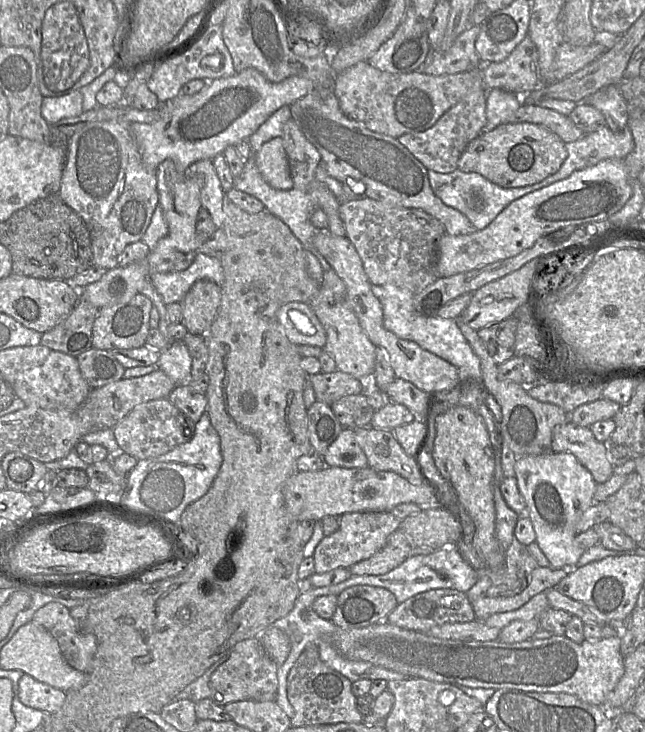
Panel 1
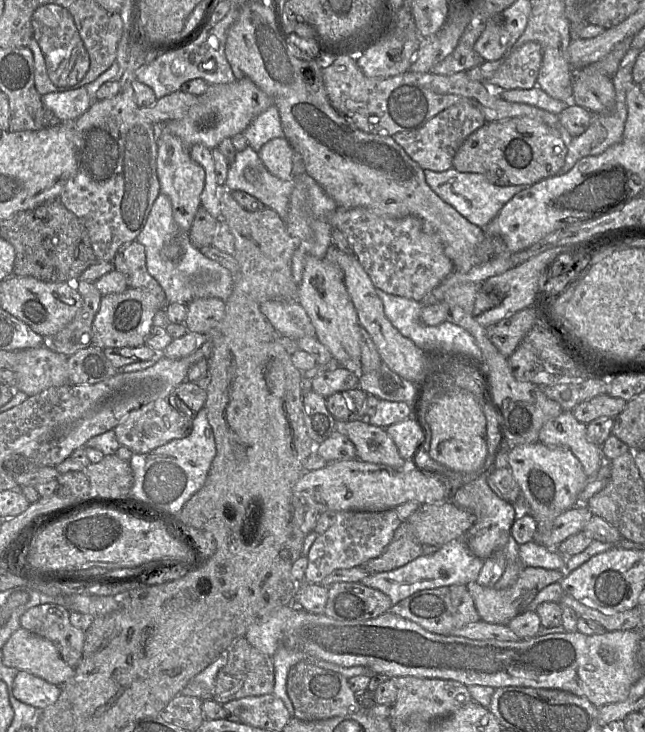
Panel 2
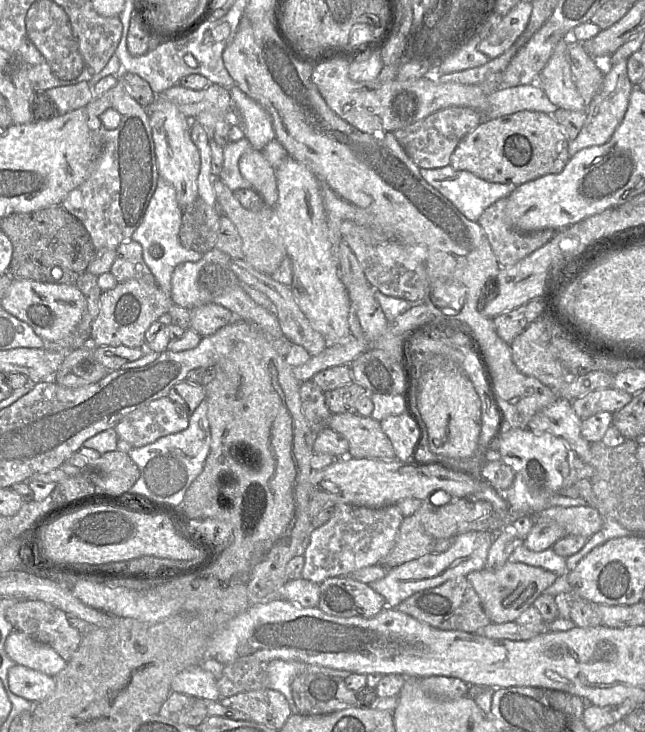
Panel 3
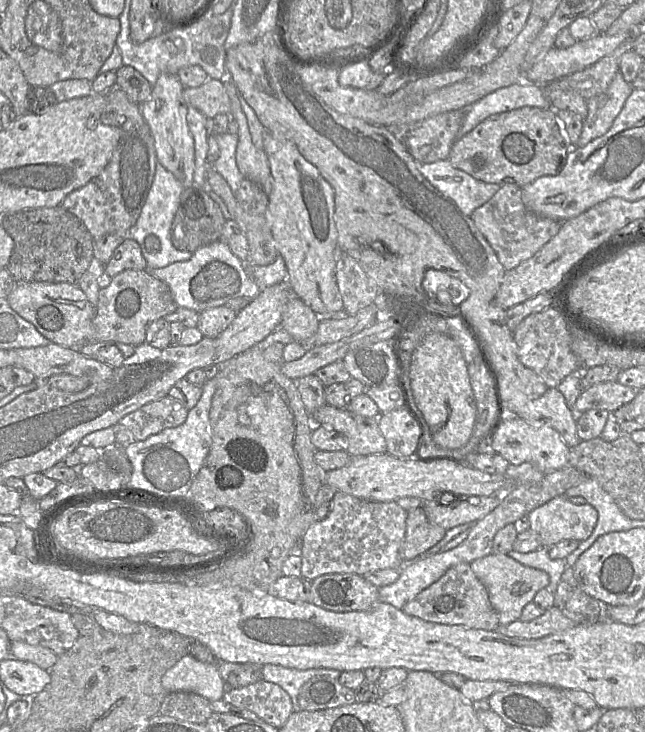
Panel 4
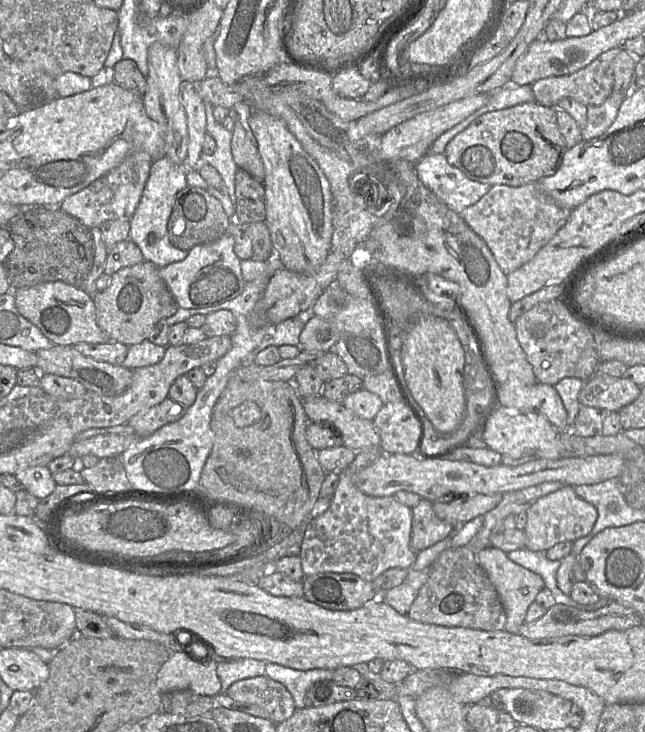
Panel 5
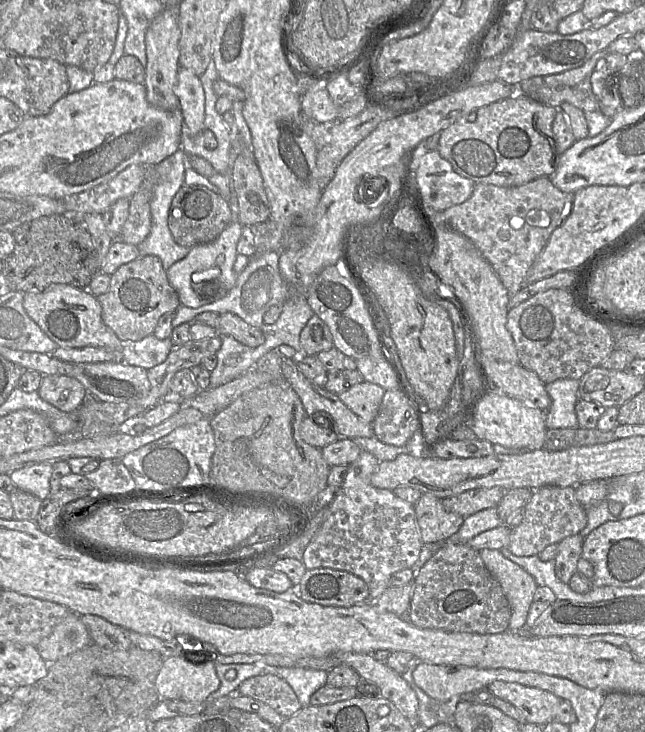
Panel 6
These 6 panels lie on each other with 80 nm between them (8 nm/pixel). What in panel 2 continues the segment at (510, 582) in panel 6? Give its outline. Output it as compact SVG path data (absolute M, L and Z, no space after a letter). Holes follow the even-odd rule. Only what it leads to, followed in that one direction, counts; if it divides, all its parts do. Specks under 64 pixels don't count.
M525 566L517 581L506 589L497 590L494 587L485 587L473 581L467 584L470 595L481 620L493 624L508 624L509 621L527 609L538 593L546 586L559 582L564 578L566 571L548 570L541 567Z

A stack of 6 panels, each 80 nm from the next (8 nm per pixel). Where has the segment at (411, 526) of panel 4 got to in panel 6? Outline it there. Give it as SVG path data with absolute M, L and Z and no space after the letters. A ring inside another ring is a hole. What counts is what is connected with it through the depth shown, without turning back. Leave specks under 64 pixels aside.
M422 493L414 505L417 525L424 545L439 544L457 533L464 517L447 511L442 499Z

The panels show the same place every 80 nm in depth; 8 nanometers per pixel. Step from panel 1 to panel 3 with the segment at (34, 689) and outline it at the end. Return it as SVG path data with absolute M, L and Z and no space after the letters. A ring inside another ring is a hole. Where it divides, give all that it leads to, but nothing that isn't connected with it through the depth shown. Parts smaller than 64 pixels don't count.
M15 664L8 671L8 685L13 694L33 703L38 703L55 691L54 677Z

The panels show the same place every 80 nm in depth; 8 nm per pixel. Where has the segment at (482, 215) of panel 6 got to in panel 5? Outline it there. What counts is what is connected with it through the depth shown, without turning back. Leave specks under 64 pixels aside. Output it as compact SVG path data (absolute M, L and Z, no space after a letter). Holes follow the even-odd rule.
M529 183L519 187L491 185L489 191L477 203L468 206L459 215L485 241L502 271L509 275L530 261L554 237L566 224L571 212L572 209L558 205L544 193L538 183Z

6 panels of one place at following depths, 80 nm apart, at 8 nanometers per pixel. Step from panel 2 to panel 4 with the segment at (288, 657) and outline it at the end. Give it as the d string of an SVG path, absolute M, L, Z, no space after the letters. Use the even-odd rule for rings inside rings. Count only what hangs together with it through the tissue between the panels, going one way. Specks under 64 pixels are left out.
M275 664L261 666L262 679L275 683L284 689L291 698L293 712L299 712L298 695L301 687L310 679L317 676L329 676L338 679L341 671L336 669L314 668L298 670Z

